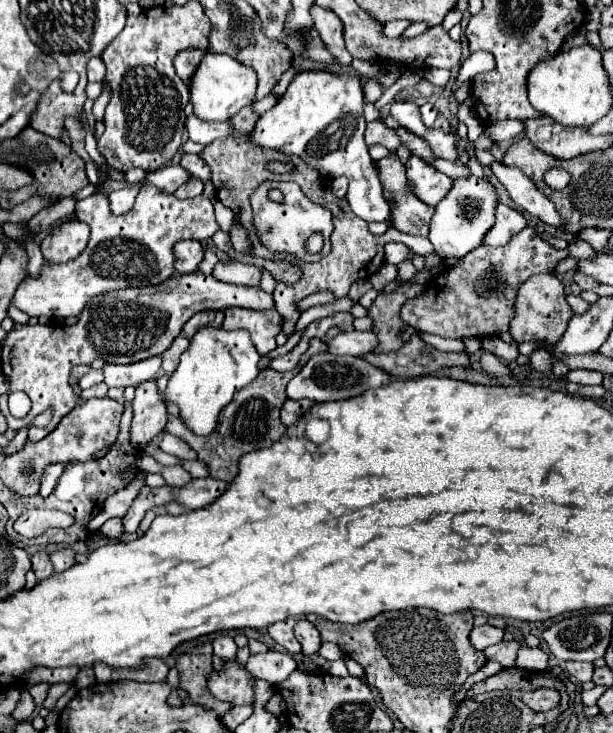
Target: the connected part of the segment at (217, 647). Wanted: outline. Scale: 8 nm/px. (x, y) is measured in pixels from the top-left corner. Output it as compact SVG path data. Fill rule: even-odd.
M219 635L213 639L213 653L219 659L233 659L237 655L238 649L233 637L229 637L229 635Z

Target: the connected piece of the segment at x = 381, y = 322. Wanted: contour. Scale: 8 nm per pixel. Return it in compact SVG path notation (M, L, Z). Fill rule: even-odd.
M405 285L393 293L379 291L373 305L369 307L369 315L375 319L375 333L379 337L379 353L399 351L411 337L413 327L403 323L399 311L403 303L423 292L423 285Z

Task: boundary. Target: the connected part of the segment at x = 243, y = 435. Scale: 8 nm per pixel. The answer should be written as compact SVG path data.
M313 339L309 343L309 349L305 351L305 355L301 357L301 363L289 371L289 373L277 373L273 369L263 369L257 379L253 383L249 383L249 387L237 391L237 395L233 397L233 401L221 411L221 423L217 427L217 431L209 437L195 437L179 417L171 417L167 427L165 427L165 433L171 435L177 435L181 437L183 441L189 443L191 449L195 449L195 453L199 455L201 461L205 461L209 467L211 467L211 477L215 479L221 479L221 481L227 481L231 483L235 477L237 477L237 463L241 459L241 455L245 453L251 453L255 449L261 449L261 447L271 447L271 443L275 443L277 439L281 439L281 435L285 435L287 427L281 423L279 419L279 411L287 399L285 395L285 387L287 383L295 377L295 373L301 371L301 367L317 353L327 353L327 343L323 339Z

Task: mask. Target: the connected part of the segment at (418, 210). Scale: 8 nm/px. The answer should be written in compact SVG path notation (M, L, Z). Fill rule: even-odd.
M393 155L377 161L377 175L383 185L383 195L391 207L391 225L403 233L427 237L433 207L425 205L413 195L413 191L409 191L405 165L399 157Z

